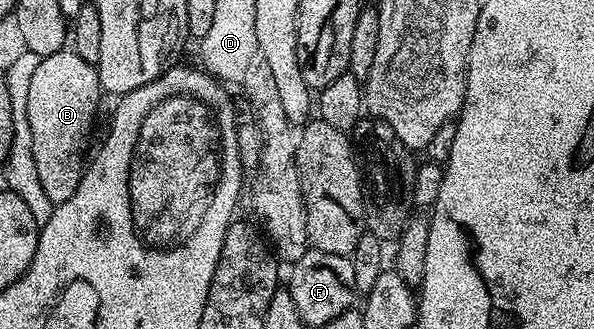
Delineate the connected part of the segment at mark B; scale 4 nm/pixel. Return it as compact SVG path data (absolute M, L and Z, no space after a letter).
M71 49L42 57L39 69L35 69L35 74L31 76L31 85L27 89L27 117L31 124L31 142L35 148L35 169L39 169L39 181L43 181L43 189L55 205L67 201L67 197L71 197L71 193L79 189L83 174L81 154L89 143L89 134L93 131L101 98L103 92L96 66L83 61L83 57L79 57Z

